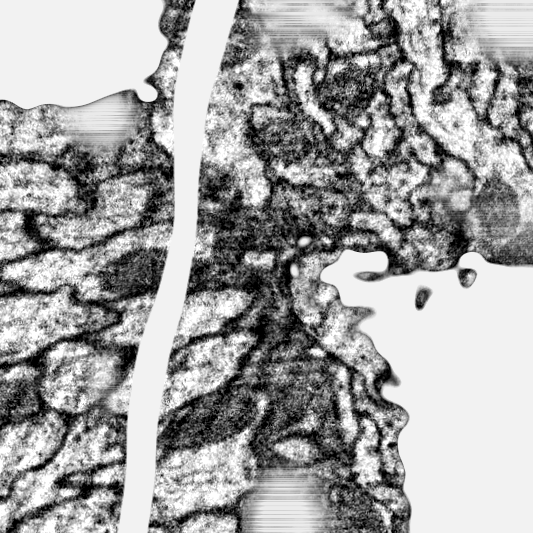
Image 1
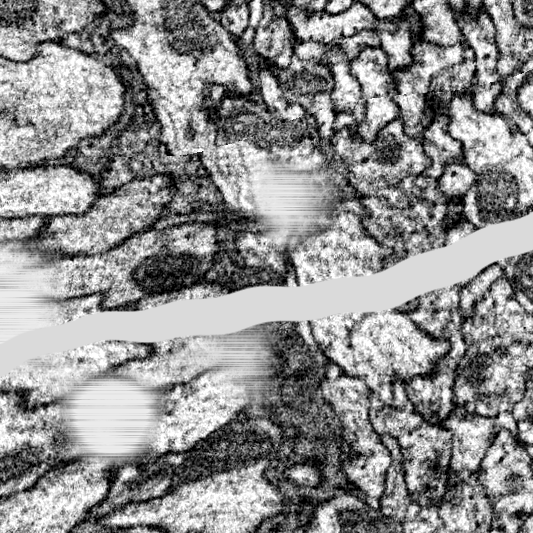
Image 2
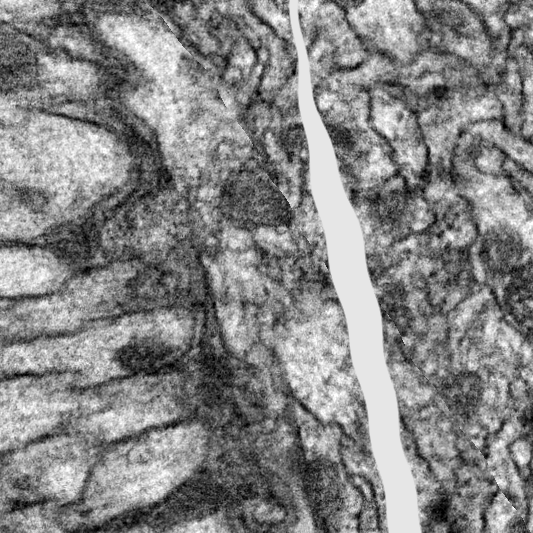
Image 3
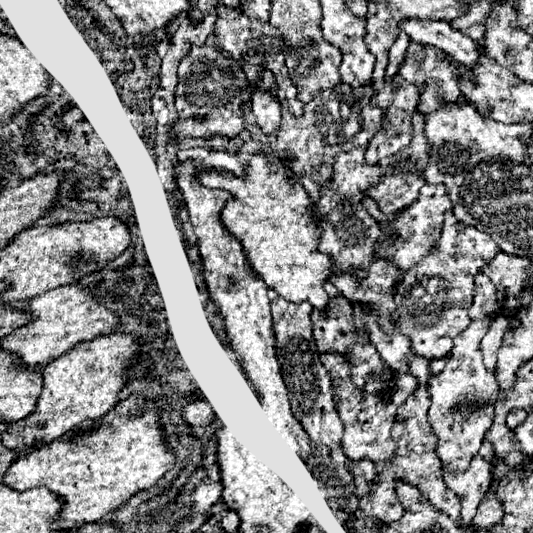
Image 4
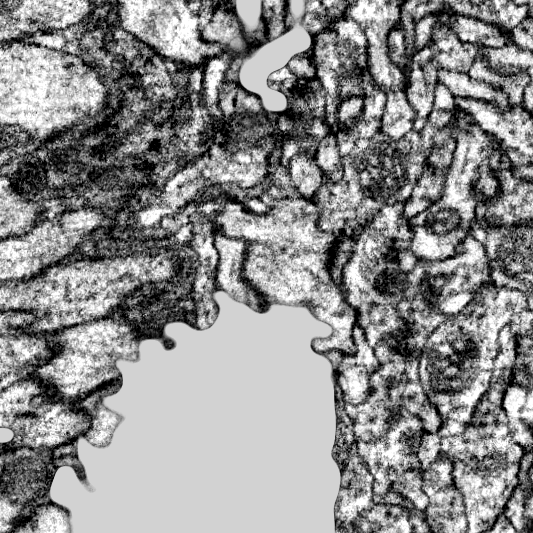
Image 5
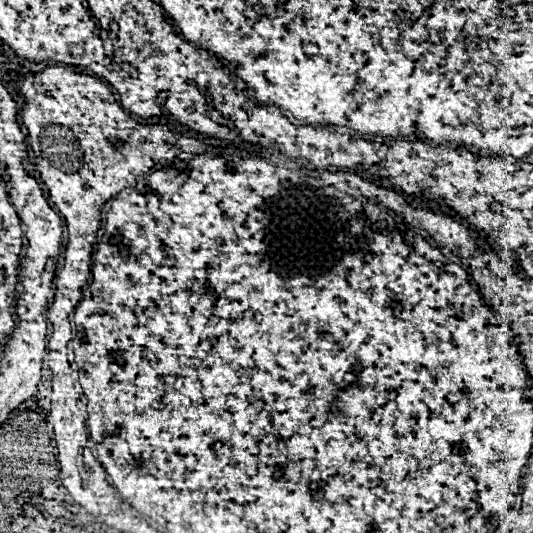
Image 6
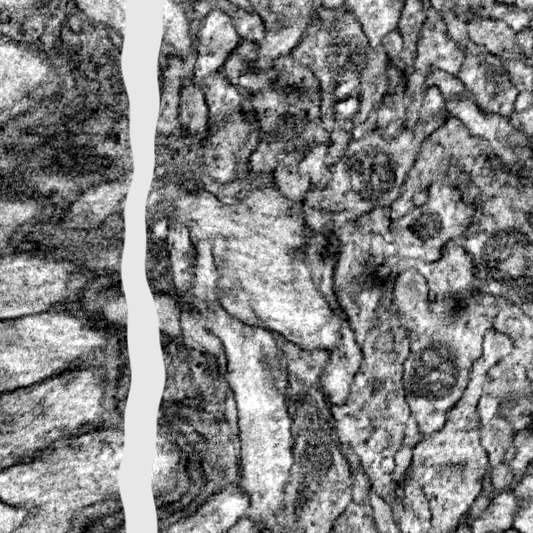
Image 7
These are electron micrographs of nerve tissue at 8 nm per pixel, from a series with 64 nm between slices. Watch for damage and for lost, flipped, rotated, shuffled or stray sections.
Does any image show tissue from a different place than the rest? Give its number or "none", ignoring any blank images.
6

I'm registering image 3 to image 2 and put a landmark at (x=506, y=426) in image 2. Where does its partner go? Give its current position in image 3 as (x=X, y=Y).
(x=496, y=447)

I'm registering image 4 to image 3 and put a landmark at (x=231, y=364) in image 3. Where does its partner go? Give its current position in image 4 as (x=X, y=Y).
(x=203, y=250)

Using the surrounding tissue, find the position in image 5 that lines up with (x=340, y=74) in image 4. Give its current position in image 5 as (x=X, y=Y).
(x=383, y=127)

